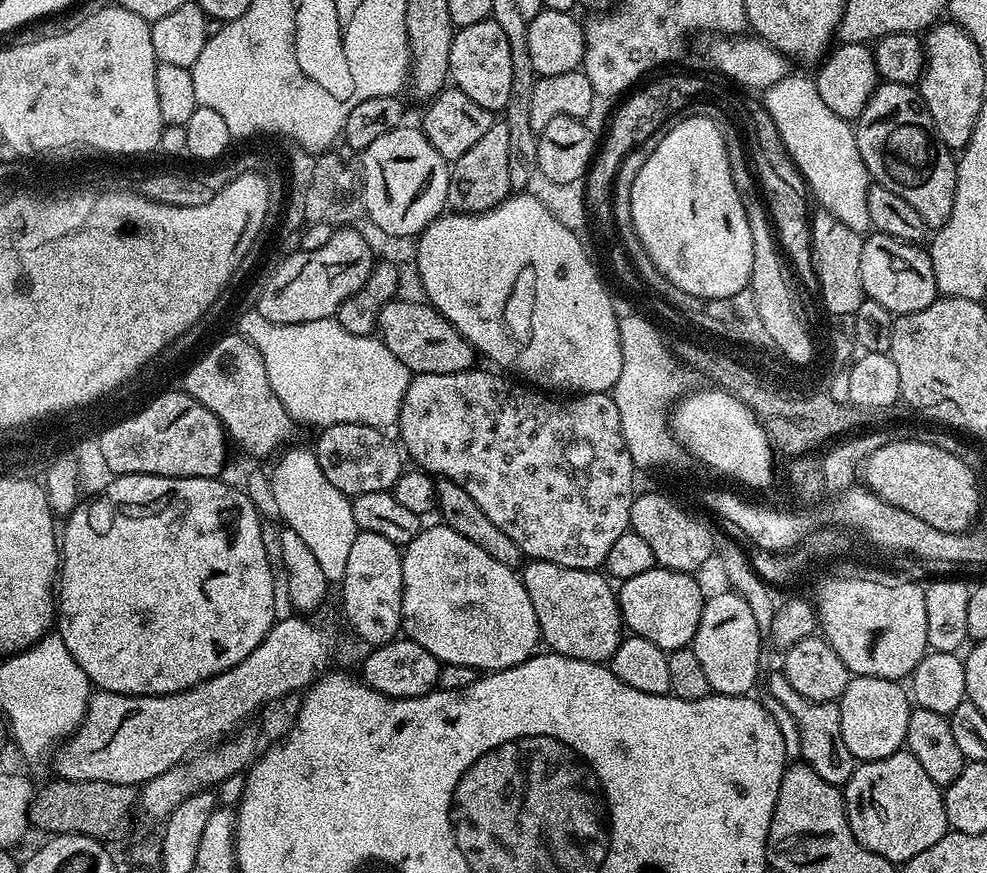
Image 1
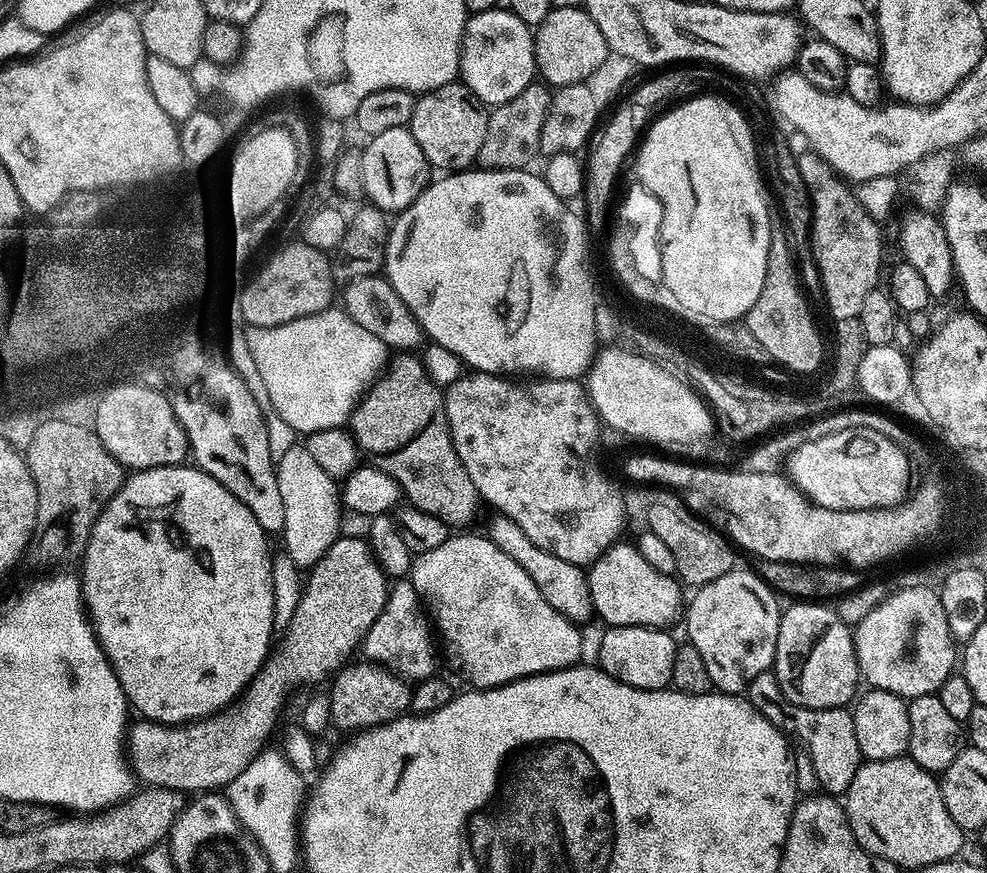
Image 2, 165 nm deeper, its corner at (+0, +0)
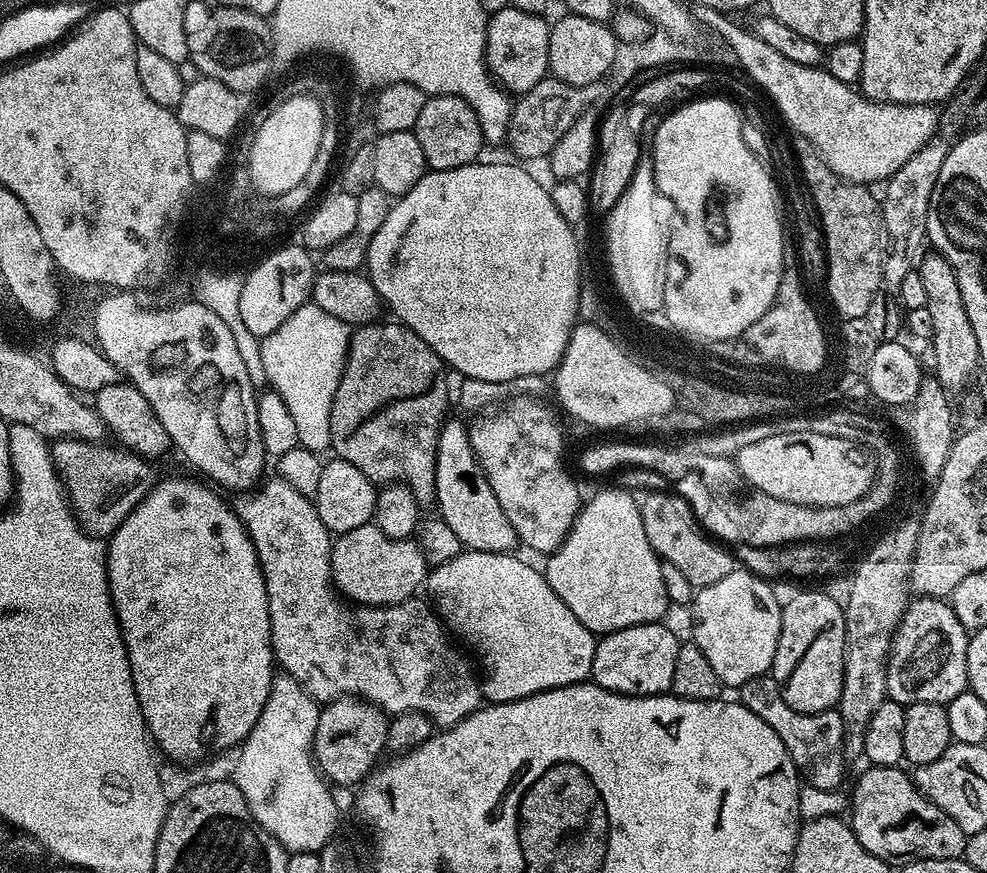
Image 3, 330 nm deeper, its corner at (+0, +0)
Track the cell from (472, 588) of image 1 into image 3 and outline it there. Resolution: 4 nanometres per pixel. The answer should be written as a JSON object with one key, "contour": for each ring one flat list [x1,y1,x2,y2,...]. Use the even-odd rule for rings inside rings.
{"contour":[[462,550,450,562,435,565,426,577,426,588,432,591,431,603,441,621,476,651,475,663,478,668,480,663,482,673,482,696,490,704,505,704,535,692,583,684,592,674,597,637,570,614,570,606,554,594,543,571,531,568,518,557,506,552]]}

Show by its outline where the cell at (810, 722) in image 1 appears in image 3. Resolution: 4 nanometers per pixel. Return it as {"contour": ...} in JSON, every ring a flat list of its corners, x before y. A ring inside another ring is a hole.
{"contour":[[770,674,750,678,750,682,739,688,738,700,746,706,746,710,758,714,758,718,762,718,762,722,766,722,766,726,778,734,778,738,782,738,782,746,786,746,797,773,807,787,809,784,820,792,832,792,843,782,846,731,839,711,799,712,786,706,776,679]]}

